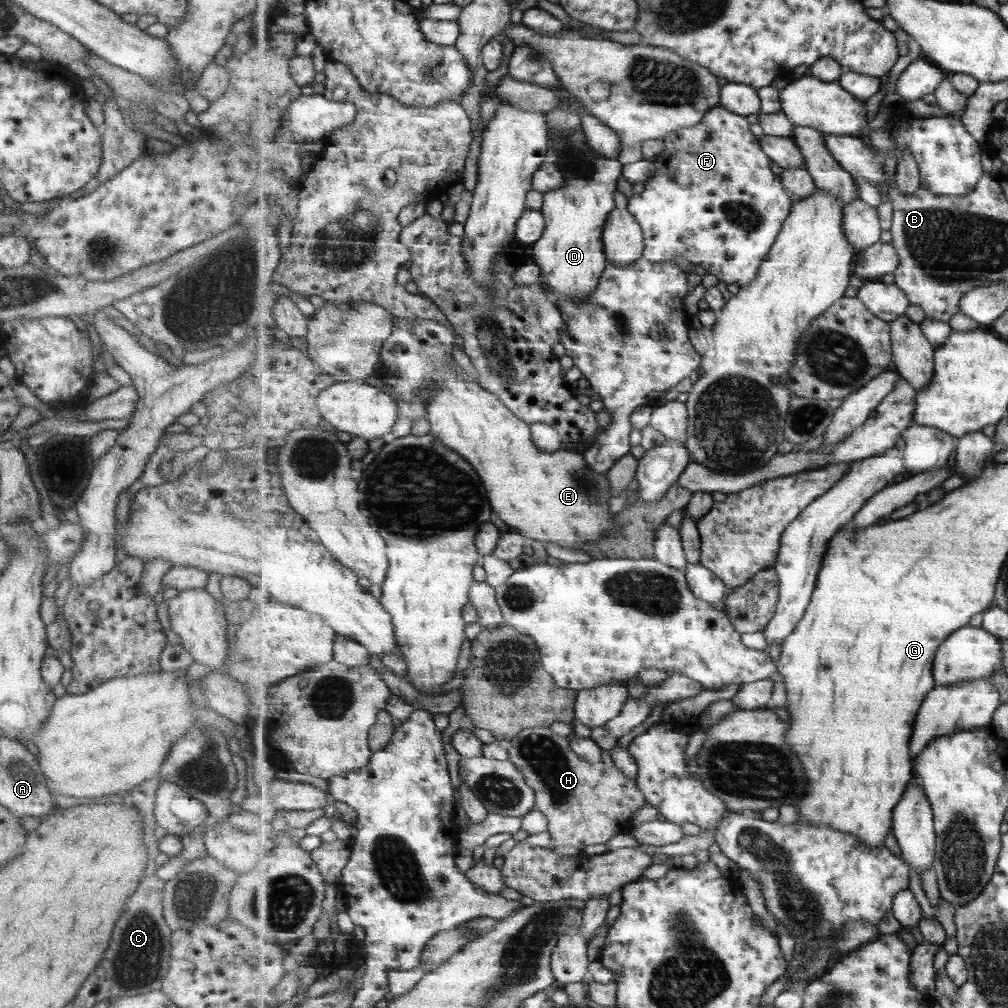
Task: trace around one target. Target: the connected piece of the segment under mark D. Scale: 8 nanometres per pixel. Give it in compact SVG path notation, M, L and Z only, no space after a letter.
M581 127L575 131L567 131L565 135L550 135L550 149L551 155L553 155L556 161L560 164L561 171L564 172L565 185L559 190L551 190L547 194L544 194L544 207L541 211L545 215L547 226L543 237L532 247L532 260L535 260L536 263L540 266L540 283L544 284L547 287L547 290L549 290L549 288L550 290L554 290L556 294L560 294L560 298L589 298L597 290L603 273L608 269L609 260L605 254L604 230L608 221L609 213L611 213L613 208L616 207L617 178L619 178L619 176L623 176L624 165L621 164L619 160L601 158L600 156L594 154L594 152L591 150L591 147L589 147L589 138L587 135L585 135L585 131L583 131L583 128Z

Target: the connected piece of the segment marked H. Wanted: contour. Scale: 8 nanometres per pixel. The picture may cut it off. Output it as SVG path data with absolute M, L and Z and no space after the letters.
M535 727L523 730L508 743L510 760L522 772L524 779L536 794L535 808L543 811L549 821L549 828L553 846L574 846L584 850L588 846L605 844L613 836L625 833L631 816L639 808L648 803L640 790L636 778L630 778L624 771L614 765L613 767L599 763L590 763L582 759L570 745L571 736L553 734L549 728Z

